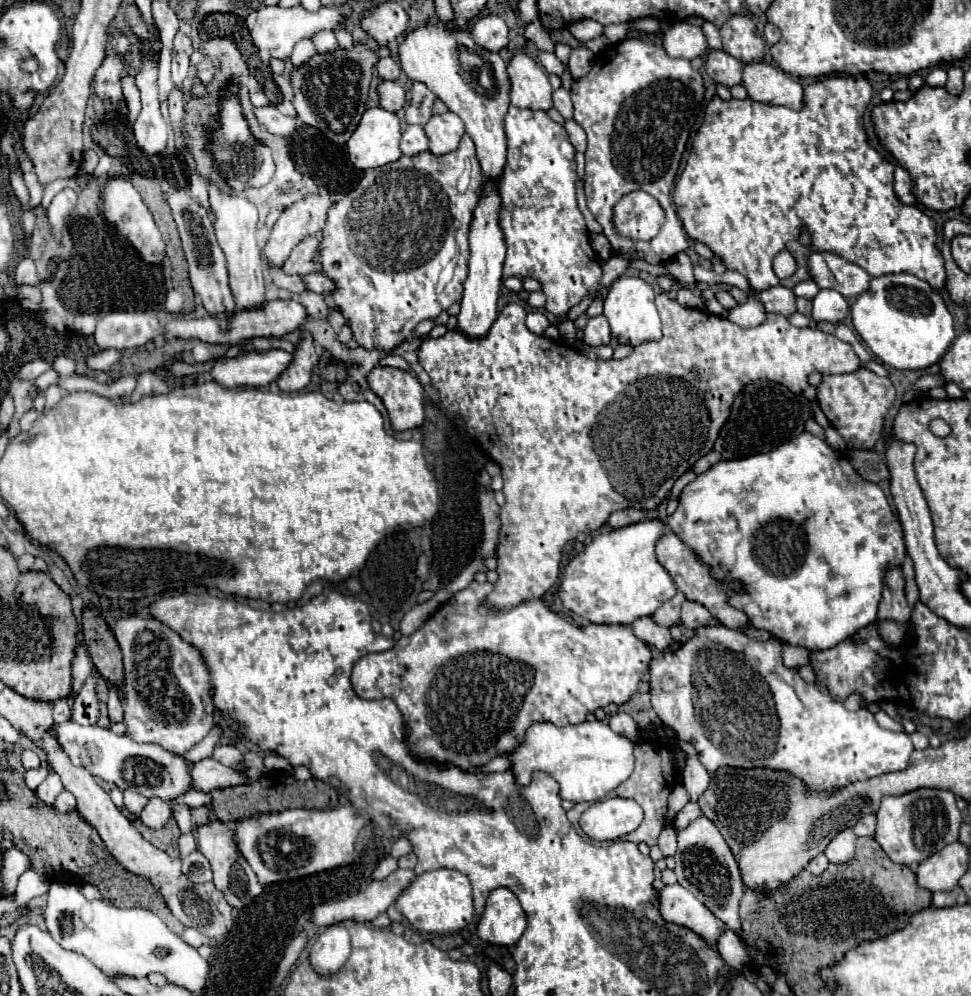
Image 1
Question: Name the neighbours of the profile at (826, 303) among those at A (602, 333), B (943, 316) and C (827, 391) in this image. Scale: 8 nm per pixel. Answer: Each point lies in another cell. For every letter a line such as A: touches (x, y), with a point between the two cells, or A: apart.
A: apart
B: touches (849, 309)
C: apart

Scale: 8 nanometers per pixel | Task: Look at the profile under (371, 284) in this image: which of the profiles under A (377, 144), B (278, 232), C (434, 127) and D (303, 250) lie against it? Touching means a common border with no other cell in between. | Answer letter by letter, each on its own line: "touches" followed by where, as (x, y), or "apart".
A: touches (384, 165)
B: touches (324, 222)
C: touches (448, 152)
D: touches (317, 255)

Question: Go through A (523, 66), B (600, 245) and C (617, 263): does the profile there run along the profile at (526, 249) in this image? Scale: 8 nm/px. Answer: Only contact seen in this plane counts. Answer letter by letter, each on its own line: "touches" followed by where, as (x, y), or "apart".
A: touches (527, 108)
B: touches (594, 250)
C: touches (602, 276)

